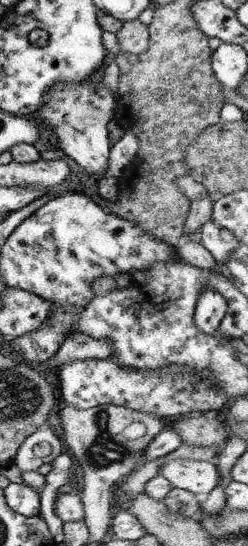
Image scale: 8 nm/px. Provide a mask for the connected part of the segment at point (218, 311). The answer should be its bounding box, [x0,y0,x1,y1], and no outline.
[193,287,227,335]

